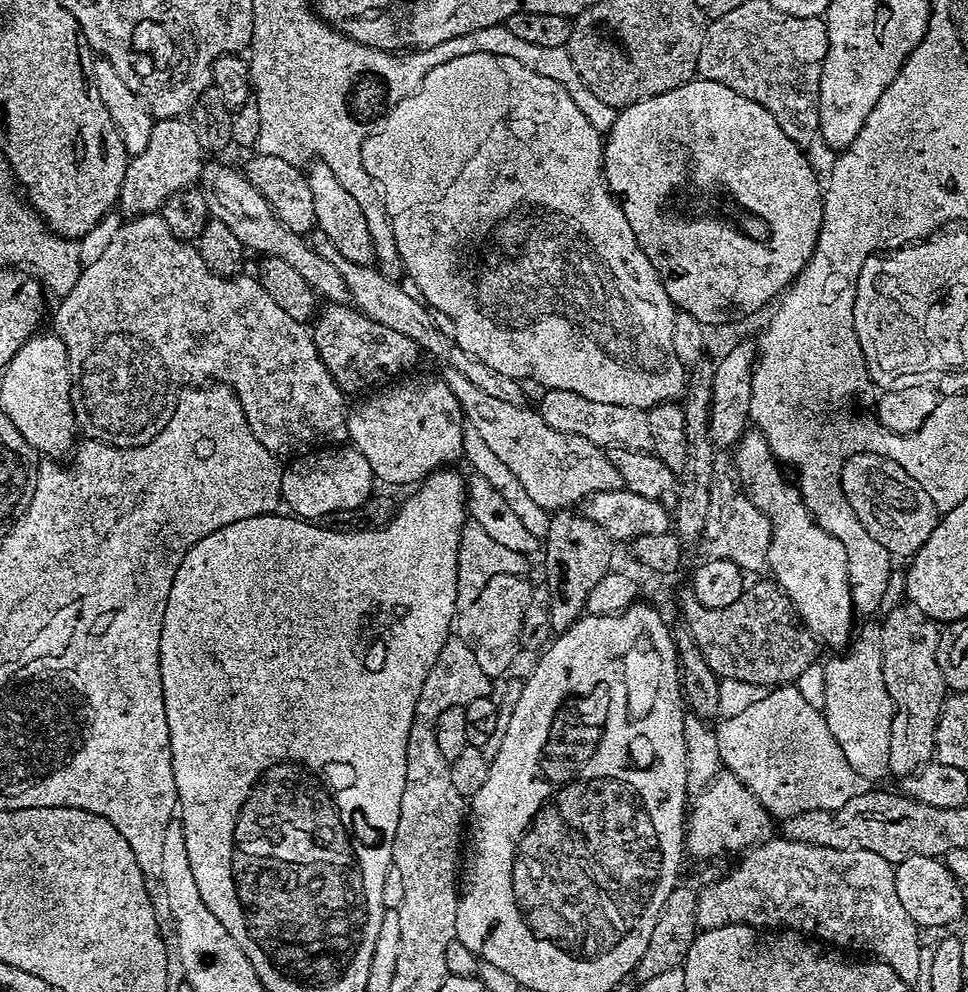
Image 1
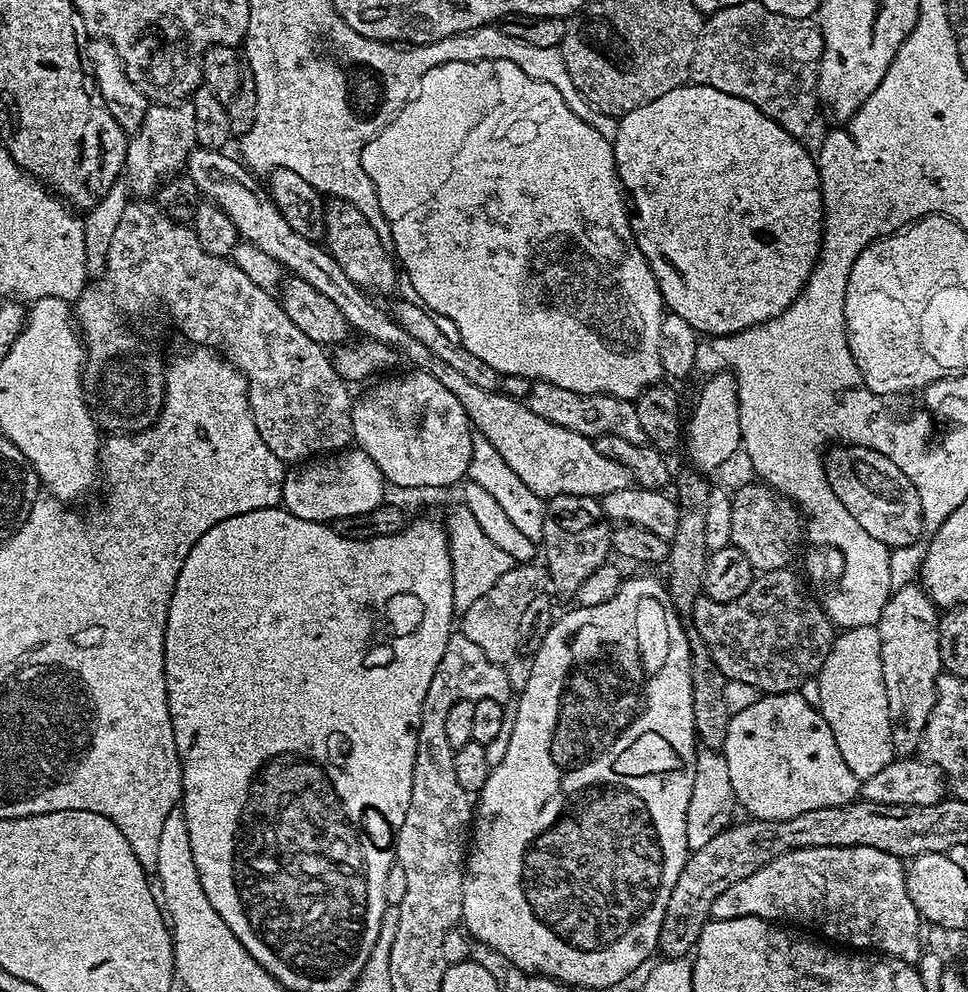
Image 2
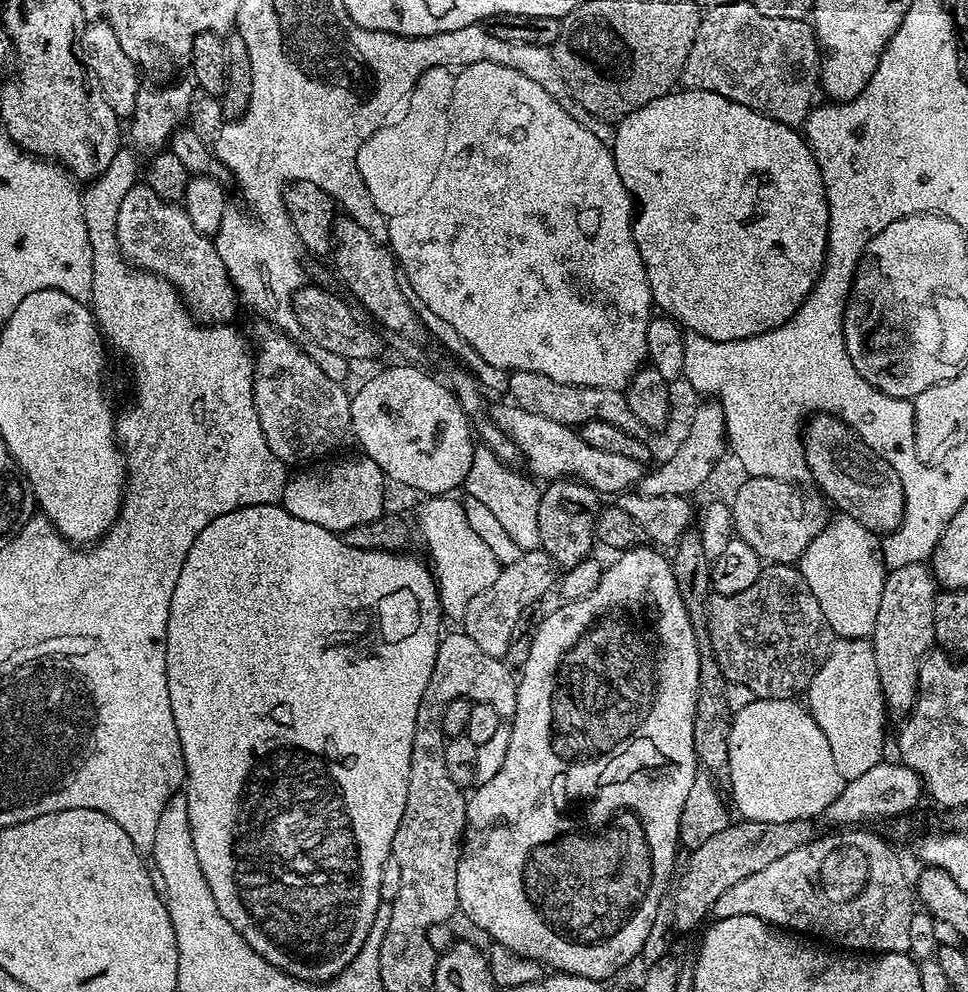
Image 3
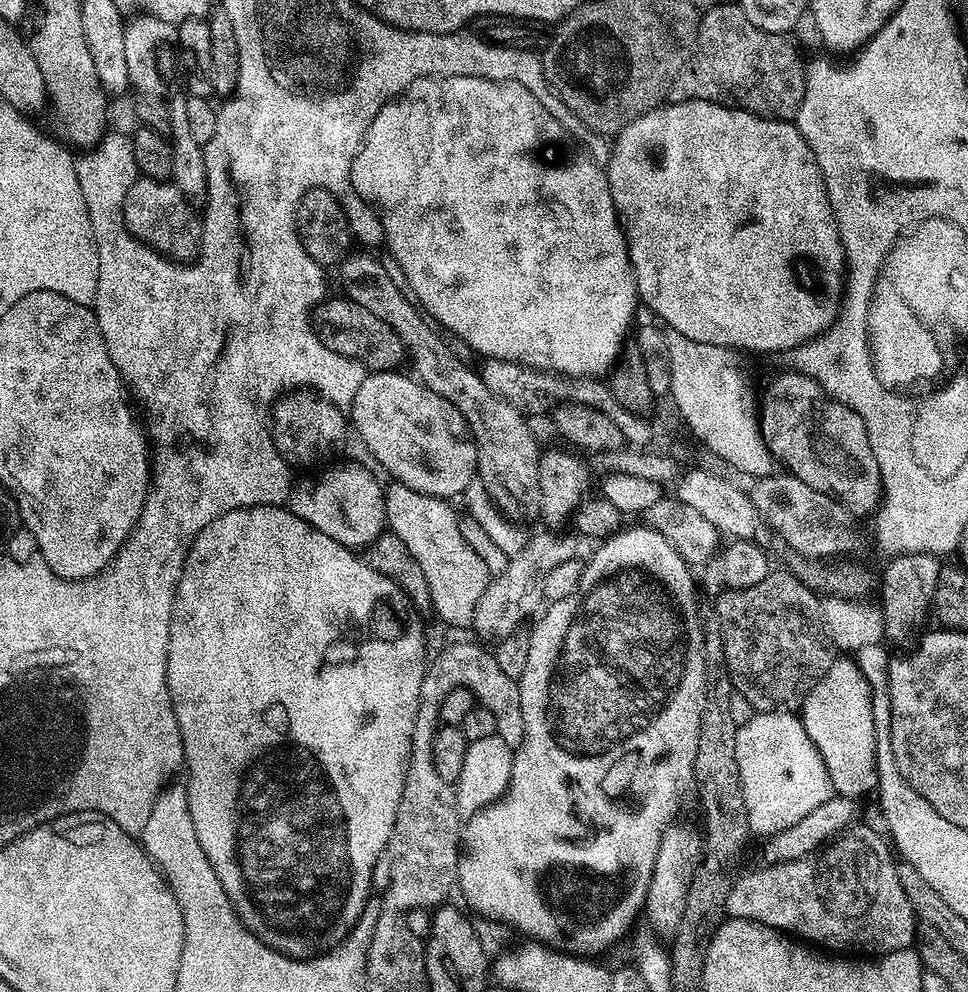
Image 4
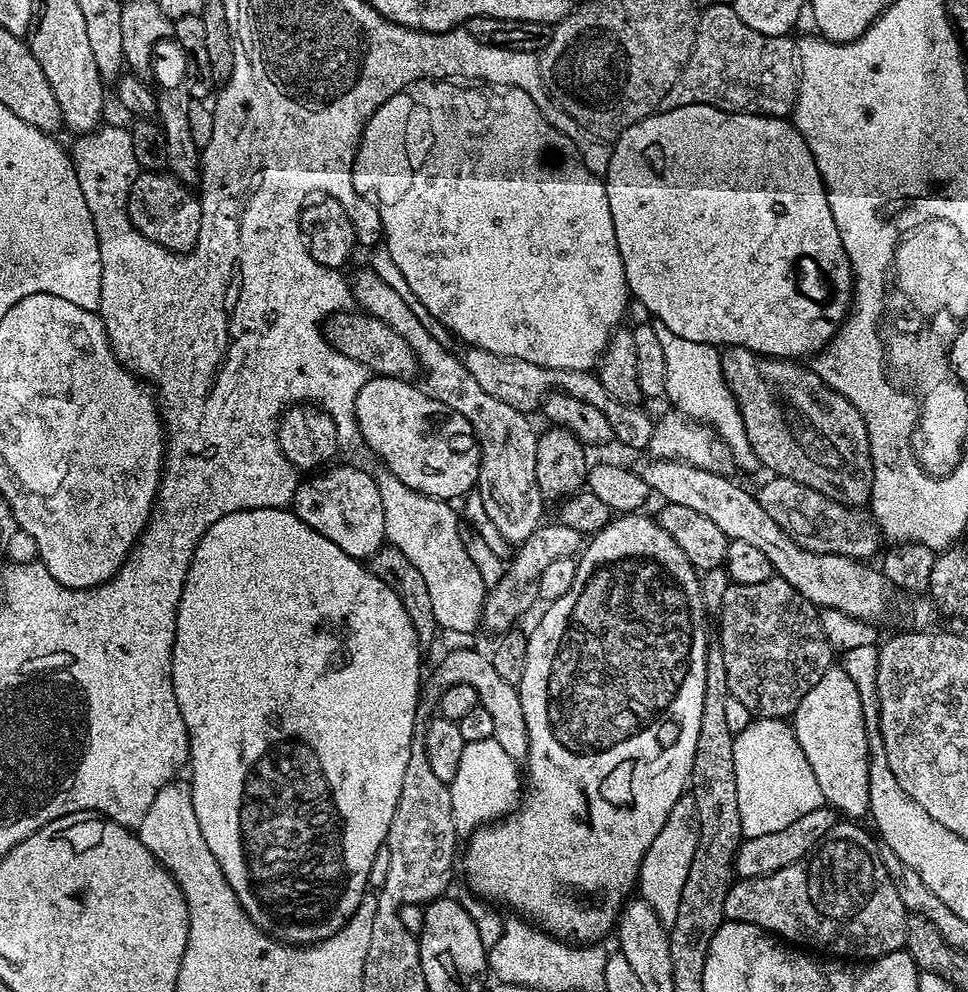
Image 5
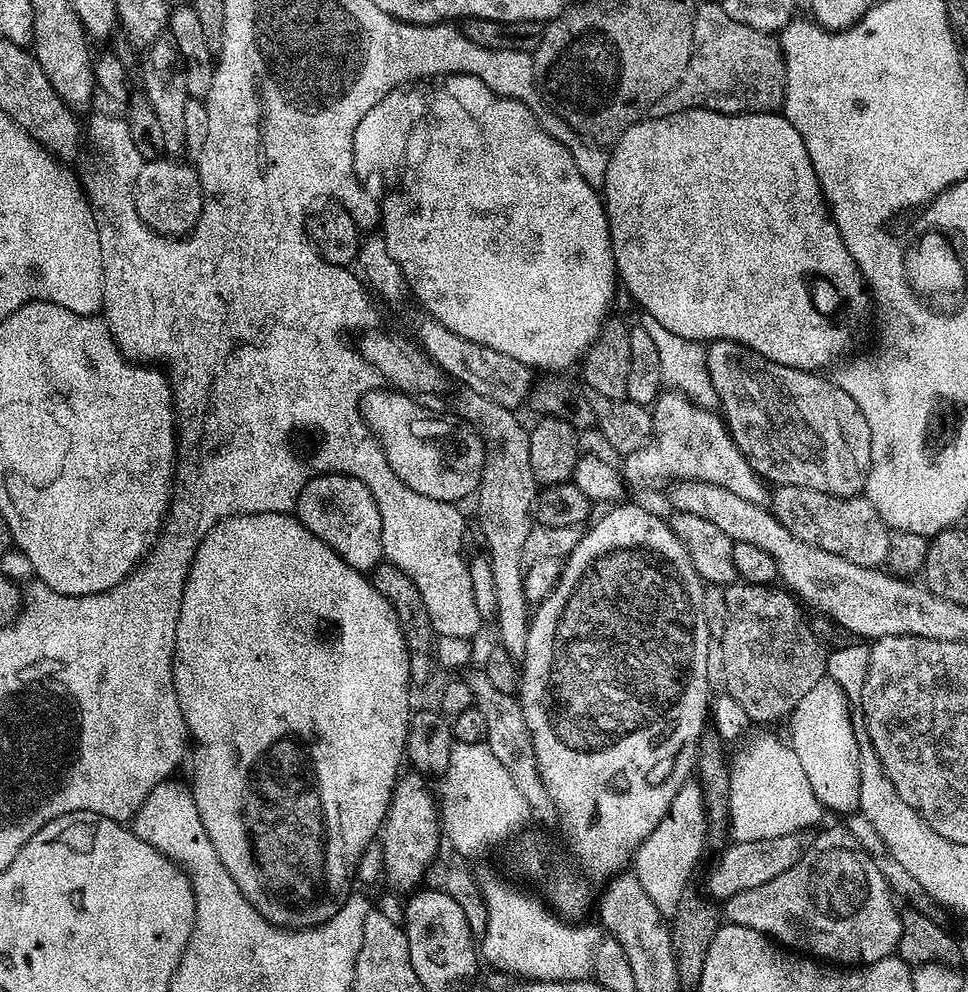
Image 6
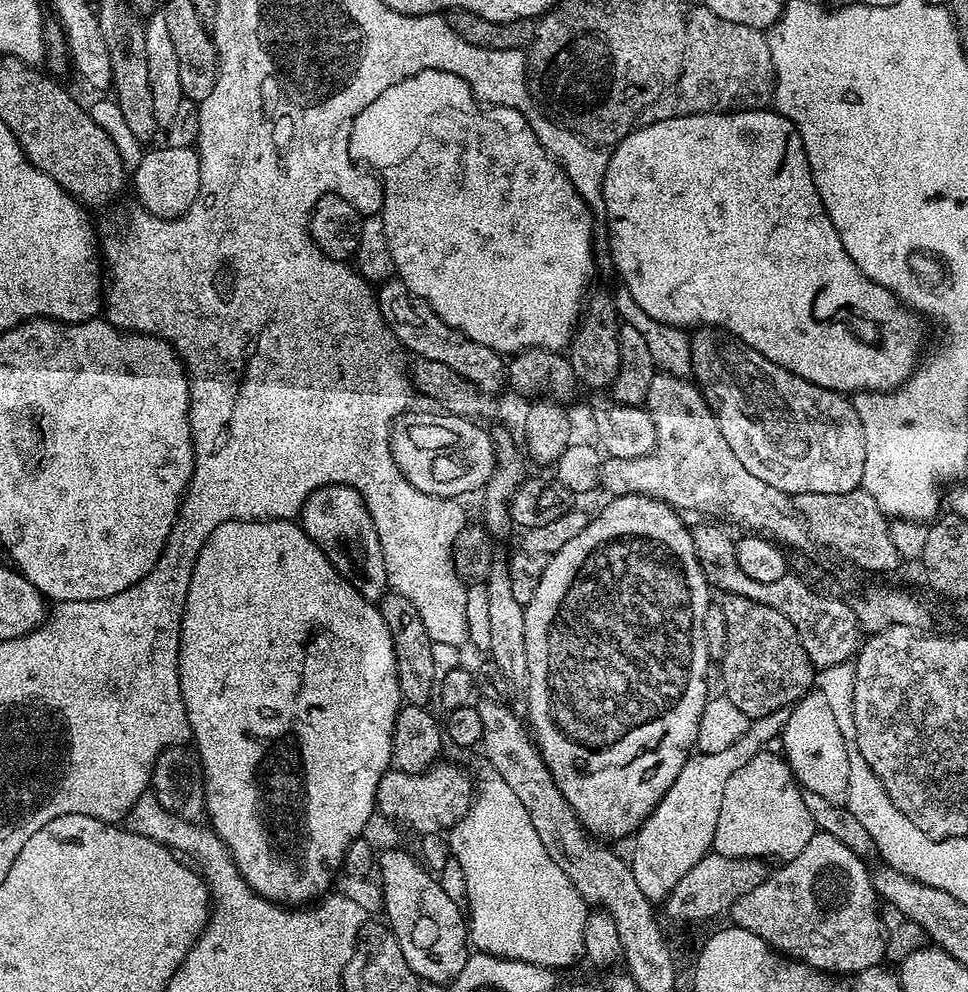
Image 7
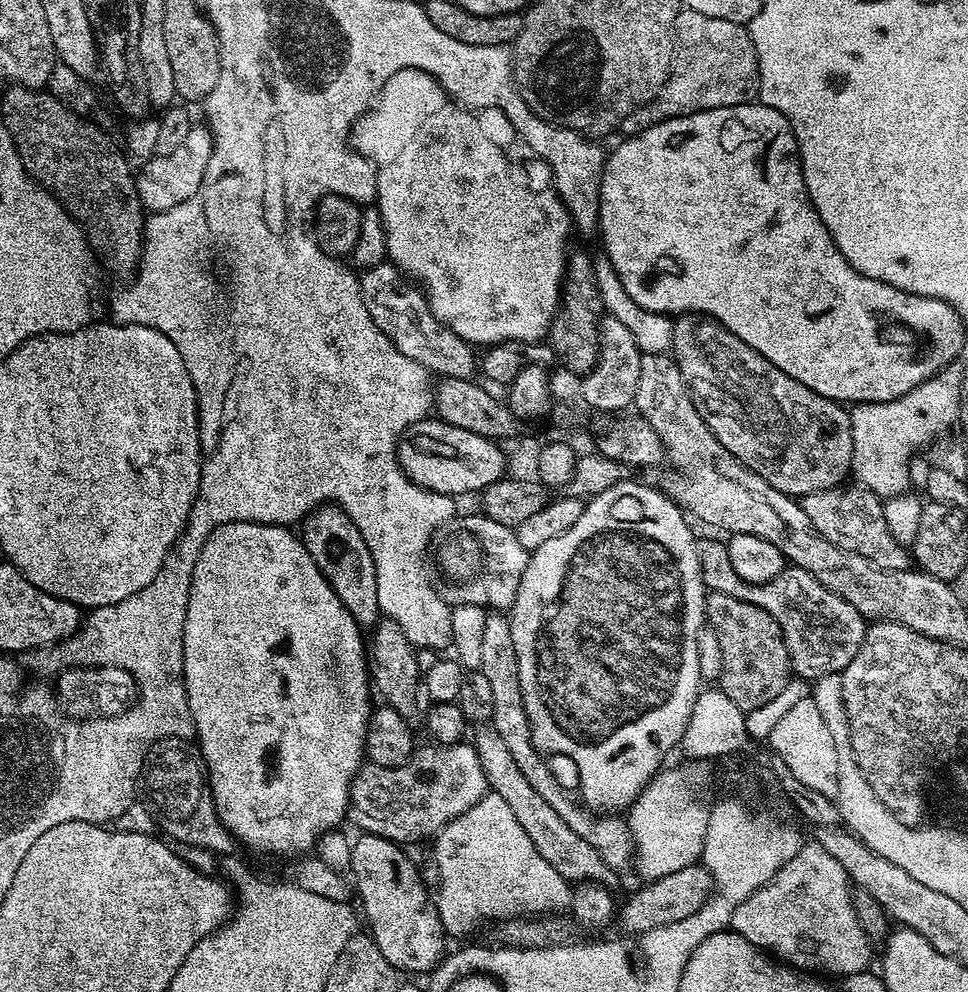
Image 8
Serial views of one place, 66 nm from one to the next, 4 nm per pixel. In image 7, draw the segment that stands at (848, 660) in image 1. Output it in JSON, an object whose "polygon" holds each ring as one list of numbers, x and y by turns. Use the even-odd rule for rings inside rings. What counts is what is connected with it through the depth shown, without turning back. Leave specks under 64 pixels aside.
{"polygon":[[819,690,806,693,801,700,791,705,782,733,783,740,783,759,792,767,792,775,796,777,801,789,820,794,832,804,841,803,846,794,848,777,846,750,849,743,846,741,845,733,838,730,830,705]]}

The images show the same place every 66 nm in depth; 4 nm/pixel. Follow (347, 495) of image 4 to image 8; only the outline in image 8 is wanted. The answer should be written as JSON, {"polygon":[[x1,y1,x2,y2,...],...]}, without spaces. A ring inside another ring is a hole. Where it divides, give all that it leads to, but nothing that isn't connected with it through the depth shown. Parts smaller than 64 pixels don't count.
{"polygon":[[321,505,305,519,303,528,304,544,323,570,324,576,331,582,340,601,350,609,359,623,366,624,373,619,374,622,380,612,376,559,353,519,339,505]]}

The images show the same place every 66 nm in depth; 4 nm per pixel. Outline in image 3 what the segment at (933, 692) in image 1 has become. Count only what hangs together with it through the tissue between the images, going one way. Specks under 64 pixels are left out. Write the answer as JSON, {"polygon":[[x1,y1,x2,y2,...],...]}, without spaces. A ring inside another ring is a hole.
{"polygon":[[927,563,904,566,902,569,889,571,884,578,882,602,878,605,878,622,874,622,874,630,870,637,874,650,876,673,884,691,884,703,887,711,897,718,903,718,916,705,916,693,920,691,920,664,925,656,933,651,937,643,934,634,934,602,938,595,936,578]]}

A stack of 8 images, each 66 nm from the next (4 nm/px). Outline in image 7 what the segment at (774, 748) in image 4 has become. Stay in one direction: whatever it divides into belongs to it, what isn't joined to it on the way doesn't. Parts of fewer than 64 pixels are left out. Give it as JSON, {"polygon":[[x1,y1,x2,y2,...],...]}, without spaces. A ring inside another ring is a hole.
{"polygon":[[760,751,746,766,730,775,726,783,712,842,712,848,723,856,732,856,735,860,781,856,779,859,787,862,794,859,818,831,803,802,803,791,792,775,792,767,770,751]]}

